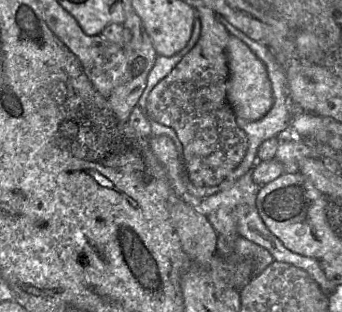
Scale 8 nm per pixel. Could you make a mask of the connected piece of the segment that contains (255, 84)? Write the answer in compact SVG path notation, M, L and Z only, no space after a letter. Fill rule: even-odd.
M230 35L228 64L227 99L236 117L248 121L256 121L263 118L273 105L271 82L264 63L241 40Z

